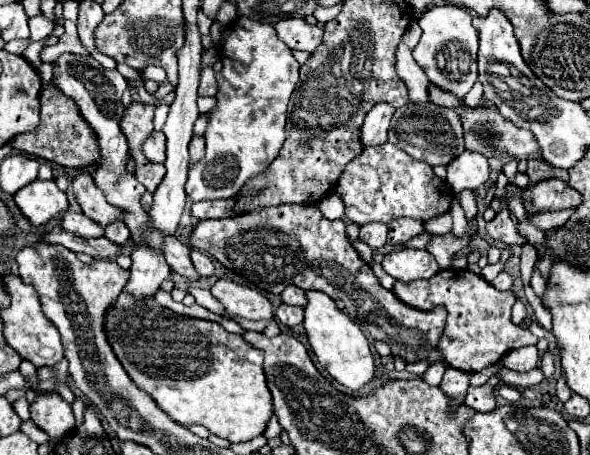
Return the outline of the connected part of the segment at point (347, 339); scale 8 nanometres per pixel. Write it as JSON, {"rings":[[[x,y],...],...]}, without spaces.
{"rings":[[[305,291],[307,303],[305,303],[305,319],[303,319],[303,329],[307,333],[307,341],[321,363],[321,367],[327,369],[327,373],[339,381],[341,385],[357,391],[365,387],[373,377],[375,377],[375,363],[373,355],[369,349],[369,341],[363,335],[363,331],[345,315],[343,311],[337,309],[335,299],[331,299],[327,293],[321,291]]]}

